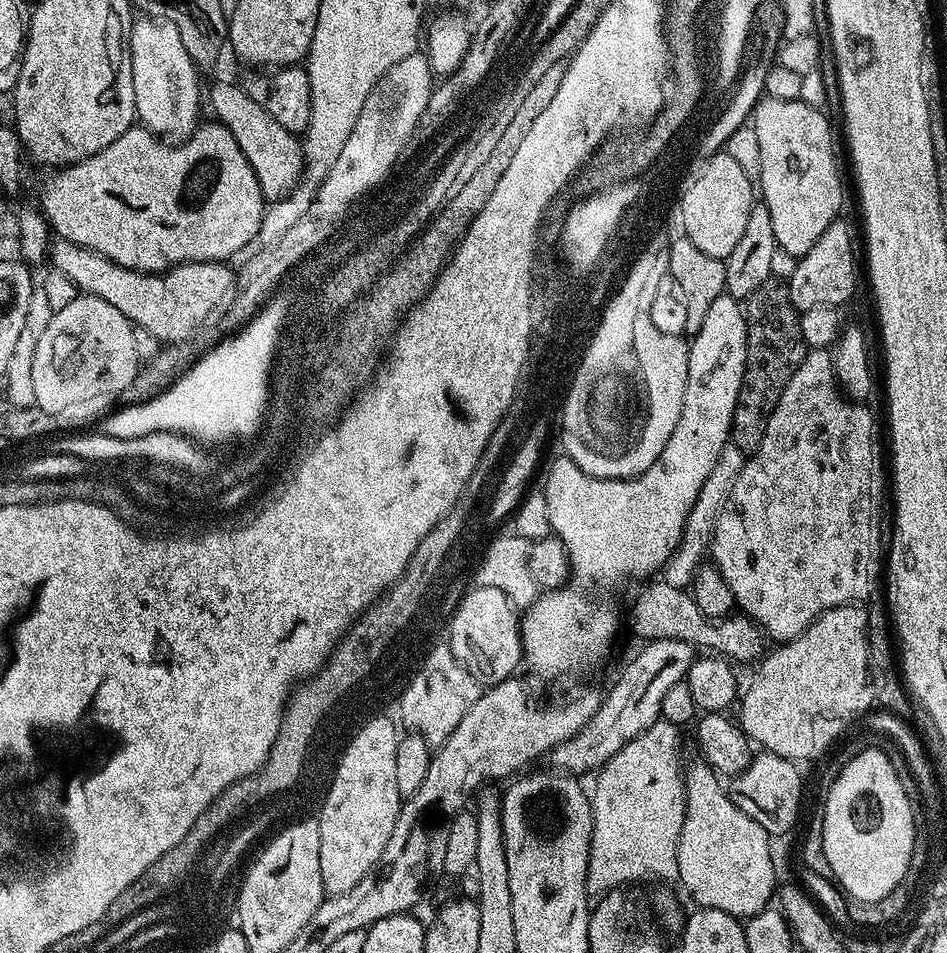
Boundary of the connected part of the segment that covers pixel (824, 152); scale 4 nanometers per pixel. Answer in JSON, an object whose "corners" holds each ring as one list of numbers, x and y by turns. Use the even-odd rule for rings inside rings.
{"corners":[[765,95,757,101,755,108,750,115,750,123,754,134,758,134,758,147,762,153,762,170,760,171,760,179,758,188,764,191,762,202,770,210,770,219,774,221,774,238,776,239,776,247,781,253,789,252,792,258,804,256,810,246,814,246,814,242,818,242,818,238,822,238,822,234,826,230,826,226,830,226,833,220,841,215,840,207,844,204,844,188,840,185,840,172,836,169,836,152,832,149,832,128,828,125,828,120,824,117,825,113,818,108,812,108,802,99,783,100,782,98]]}

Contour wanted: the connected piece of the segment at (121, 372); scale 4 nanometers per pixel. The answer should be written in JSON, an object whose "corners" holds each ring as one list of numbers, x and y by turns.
{"corners":[[77,294,66,306,55,309,52,314,52,320,40,331,39,338,36,339,36,345,32,350,32,364,29,366,30,382,34,384,34,398,36,405,42,410,61,409,62,406,76,400,76,396,84,396,84,392,92,392,92,388,108,388,108,384,127,384,131,380,132,373,135,372,135,356,137,354,137,339,133,336,133,327,128,319,115,309,110,302,104,301,100,297,87,294]]}

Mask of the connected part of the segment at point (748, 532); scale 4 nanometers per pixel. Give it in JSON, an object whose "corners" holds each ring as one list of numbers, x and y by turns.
{"corners":[[826,348,811,349,808,356,802,362,802,366,798,366,798,370,794,370,794,378,790,378,790,382,786,386,782,398,778,398,778,406,774,410,774,414,770,414,770,422,766,426,766,438,762,438,762,446,758,446,758,450,751,453,751,455,745,459,742,474,738,474,734,486,728,492,728,499,724,501,720,509,720,515,716,517,716,526,712,533,712,543,710,545,711,563,720,572,720,576,726,582,726,586,728,586,734,594,736,608,749,620,759,625,771,639,773,636,776,642,795,640,796,637,801,636,823,612,829,612,831,608,841,608,844,604,856,604,857,602,867,601,867,594,869,593,869,589,872,589,872,583,876,579,876,574,882,570,882,548,880,552,880,448,876,445,876,420,872,417,871,410,863,408,860,404,863,403,857,402,852,398,846,398,845,393,838,387,833,353]]}

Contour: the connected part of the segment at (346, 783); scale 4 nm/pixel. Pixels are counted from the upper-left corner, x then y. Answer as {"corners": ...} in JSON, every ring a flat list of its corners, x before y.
{"corners":[[376,720,368,724,359,740,349,749,344,765,336,779,328,807,318,816,320,825,320,857,318,866,322,870,322,886,328,896,346,894,346,890,354,890,362,878,373,871,382,858,382,850,386,850,386,842,390,842,390,834,394,834,394,822,400,813,402,797,398,794,398,782,394,778,394,760,398,754,398,728,384,720]]}

